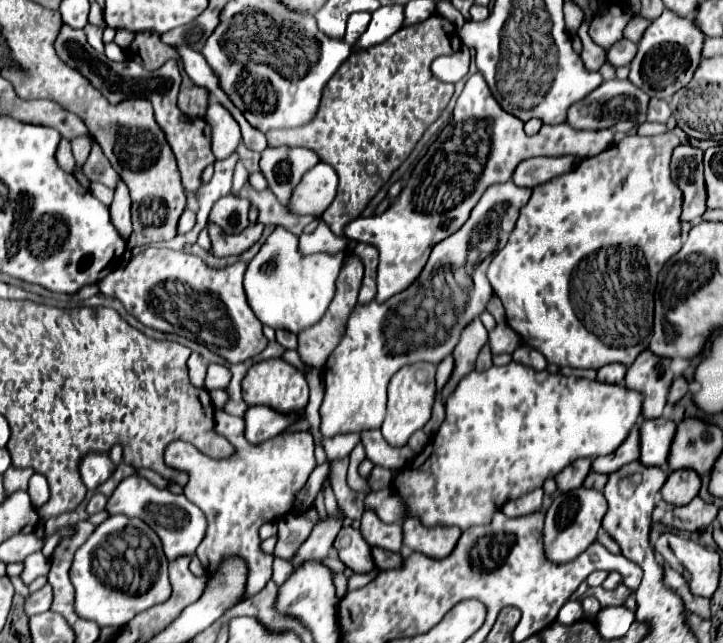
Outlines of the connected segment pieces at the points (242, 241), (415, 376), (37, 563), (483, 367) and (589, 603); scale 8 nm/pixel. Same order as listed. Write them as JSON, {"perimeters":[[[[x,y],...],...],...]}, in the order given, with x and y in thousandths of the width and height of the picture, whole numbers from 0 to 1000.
{"perimeters":[[[[292,347],[289,350],[289,369],[292,369],[292,378],[295,378],[295,393],[300,400],[331,397],[339,387],[344,387],[361,369],[361,359],[364,359],[364,350],[355,347],[355,350],[344,350],[331,365],[314,365],[314,362],[308,362],[308,356],[303,350]]],[[[577,561],[568,568],[555,571],[538,593],[538,605],[535,605],[535,649],[527,661],[527,673],[533,680],[533,686],[544,695],[557,695],[566,680],[585,667],[588,658],[596,652],[596,636],[602,627],[602,582],[603,568],[591,565],[591,561]]],[[[40,863],[35,869],[35,888],[29,891],[29,900],[35,910],[40,910],[46,900],[51,900],[54,894],[65,894],[68,891],[68,869],[62,869],[59,863]]],[[[671,537],[671,543],[665,543],[665,549],[663,549],[663,555],[660,555],[660,571],[657,571],[657,577],[674,577],[679,568],[682,568],[682,561],[679,561],[679,546],[676,546],[676,537]]],[[[820,927],[809,928],[804,938],[809,961],[820,963],[819,960],[823,960],[823,956],[828,952],[828,947],[831,947],[830,938]]]]}

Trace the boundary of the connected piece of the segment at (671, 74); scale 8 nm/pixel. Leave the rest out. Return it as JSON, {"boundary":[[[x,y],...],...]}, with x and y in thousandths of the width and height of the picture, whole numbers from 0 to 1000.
{"boundary":[[[920,14],[889,51],[887,64],[881,67],[881,86],[870,101],[870,126],[881,132],[900,151],[909,154],[928,154],[942,135],[947,135],[967,95],[970,95],[970,70],[975,54],[959,39],[959,30],[936,26],[931,17]]]}

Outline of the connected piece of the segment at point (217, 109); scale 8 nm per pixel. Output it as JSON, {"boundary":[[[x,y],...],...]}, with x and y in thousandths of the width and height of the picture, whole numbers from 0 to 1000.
{"boundary":[[[289,157],[284,188],[292,194],[292,232],[297,247],[314,247],[331,226],[331,194],[300,157]]]}

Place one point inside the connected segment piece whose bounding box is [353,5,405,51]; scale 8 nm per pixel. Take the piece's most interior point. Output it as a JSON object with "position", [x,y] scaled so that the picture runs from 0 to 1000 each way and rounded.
{"position":[534,31]}

